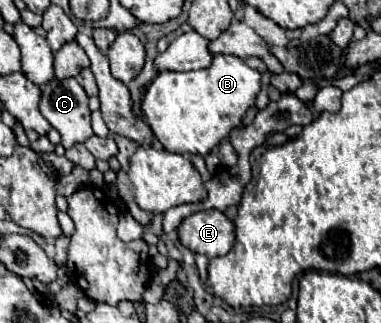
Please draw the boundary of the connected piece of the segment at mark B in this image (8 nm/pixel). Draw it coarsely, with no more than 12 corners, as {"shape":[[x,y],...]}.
{"shape":[[217,54],[159,72],[141,112],[167,152],[209,154],[261,74]]}

